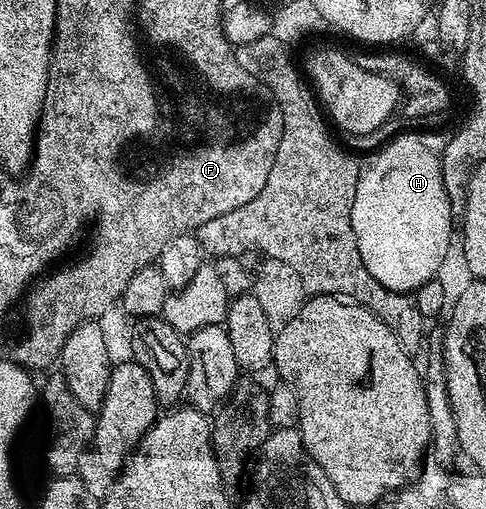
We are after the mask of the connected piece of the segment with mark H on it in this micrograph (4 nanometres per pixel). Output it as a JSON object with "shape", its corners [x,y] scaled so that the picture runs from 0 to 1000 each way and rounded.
{"shape":[[[835,259],[802,277],[790,291],[745,310],[739,320],[737,350],[733,365],[733,387],[724,401],[724,448],[733,460],[735,489],[741,491],[743,513],[757,525],[757,534],[794,568],[809,574],[850,576],[872,558],[872,554],[895,548],[907,532],[912,511],[924,501],[930,483],[930,428],[934,415],[914,369],[909,306],[918,293],[924,265],[909,259]]]}

